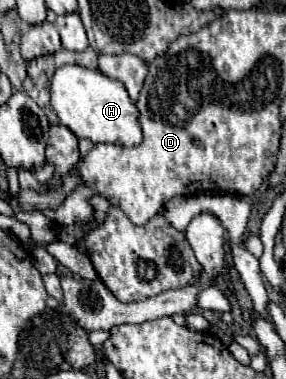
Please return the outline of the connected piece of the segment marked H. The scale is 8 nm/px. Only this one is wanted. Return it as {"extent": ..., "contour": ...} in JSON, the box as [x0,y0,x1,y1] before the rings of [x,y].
{"extent":[51,65,143,145],"contour":[[[65,65],[55,71],[51,81],[51,105],[59,121],[69,127],[79,139],[89,139],[93,143],[115,143],[115,145],[139,145],[143,141],[143,131],[139,125],[139,109],[135,101],[125,91],[119,79],[111,79],[101,71]]]}

